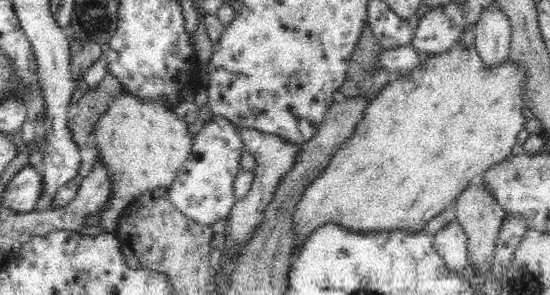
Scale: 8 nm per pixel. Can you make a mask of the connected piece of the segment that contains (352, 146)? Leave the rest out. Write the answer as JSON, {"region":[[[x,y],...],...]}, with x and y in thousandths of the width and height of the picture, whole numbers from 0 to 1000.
{"region":[[[836,132],[816,173],[805,180],[767,183],[764,217],[736,251],[713,258],[702,292],[685,319],[685,329],[665,353],[656,407],[645,420],[638,461],[613,502],[593,576],[584,583],[558,637],[540,688],[535,746],[542,766],[542,820],[547,820],[562,786],[569,786],[576,766],[611,746],[627,773],[647,776],[653,786],[678,786],[682,780],[736,780],[744,786],[765,786],[776,756],[805,719],[815,695],[827,692],[829,671],[860,617],[880,590],[891,566],[920,542],[942,508],[940,461],[956,427],[962,400],[955,400],[958,366],[958,305],[962,305],[962,264],[965,227],[955,214],[936,207],[925,190],[918,207],[904,220],[885,220],[867,159],[845,163]]]}

